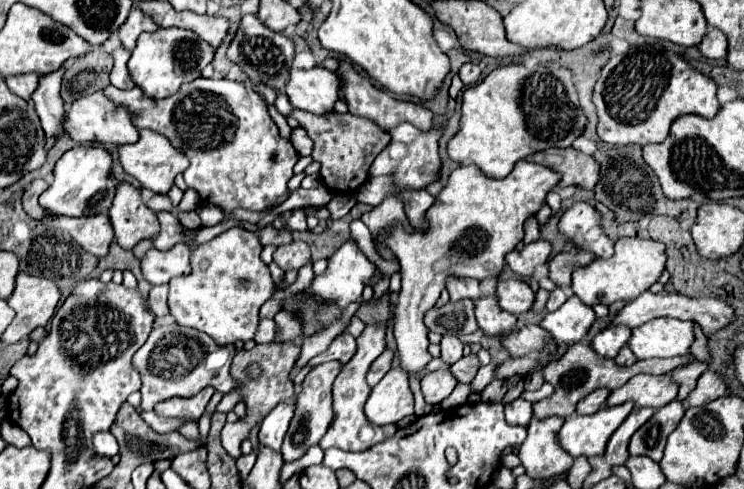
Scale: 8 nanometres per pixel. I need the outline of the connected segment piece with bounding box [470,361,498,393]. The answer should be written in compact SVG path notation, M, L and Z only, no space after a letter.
M492 361L492 363L488 363L488 365L484 365L484 367L480 367L478 369L478 373L476 373L476 377L474 377L474 381L470 383L470 389L472 389L472 393L480 393L492 379L494 379L494 369L496 369L496 361Z

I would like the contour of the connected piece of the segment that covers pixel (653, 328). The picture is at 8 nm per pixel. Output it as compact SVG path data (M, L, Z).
M660 317L632 329L632 337L628 341L632 353L638 359L686 355L692 343L694 323L672 317Z

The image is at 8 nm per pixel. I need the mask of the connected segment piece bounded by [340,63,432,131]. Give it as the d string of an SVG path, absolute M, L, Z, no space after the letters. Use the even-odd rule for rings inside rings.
M340 63L340 75L344 77L344 93L346 93L346 105L350 109L352 115L358 117L366 117L370 121L374 121L378 127L382 129L390 129L396 127L398 123L412 123L414 127L418 127L420 131L428 131L432 125L432 113L420 105L414 105L410 101L400 101L390 97L386 91L376 89L374 85L370 85L370 81L366 77L362 77L358 71L352 69L350 63Z

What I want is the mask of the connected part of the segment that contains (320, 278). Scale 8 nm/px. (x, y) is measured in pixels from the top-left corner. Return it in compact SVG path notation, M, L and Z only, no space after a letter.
M355 240L343 244L335 253L329 258L328 267L322 275L314 275L310 287L304 291L306 297L314 297L314 299L320 299L322 303L336 303L340 309L344 309L348 303L354 303L354 301L360 301L360 295L362 295L362 289L364 289L364 281L374 275L376 267L374 263L370 263L364 253L360 253L360 249Z

